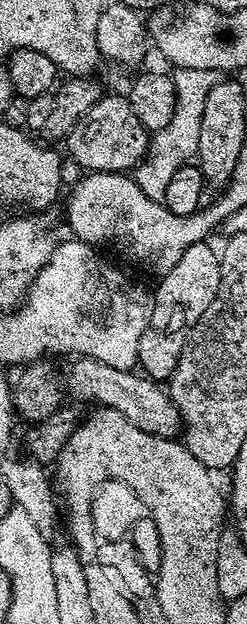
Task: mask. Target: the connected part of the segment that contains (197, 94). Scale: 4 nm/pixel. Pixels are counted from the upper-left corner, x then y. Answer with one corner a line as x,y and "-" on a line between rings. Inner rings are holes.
186,68
185,70
177,69
175,73
171,75
172,82
176,85
174,120
170,120
170,124
166,124
166,128
155,131
151,135
148,153
134,174
142,192
146,192
146,196
150,196
150,200
155,202
164,201
166,188
170,185
174,172
178,172
178,168
191,159
188,157
196,154
202,124
202,108
206,108
206,96
210,96
210,90
218,81
218,74
215,70

